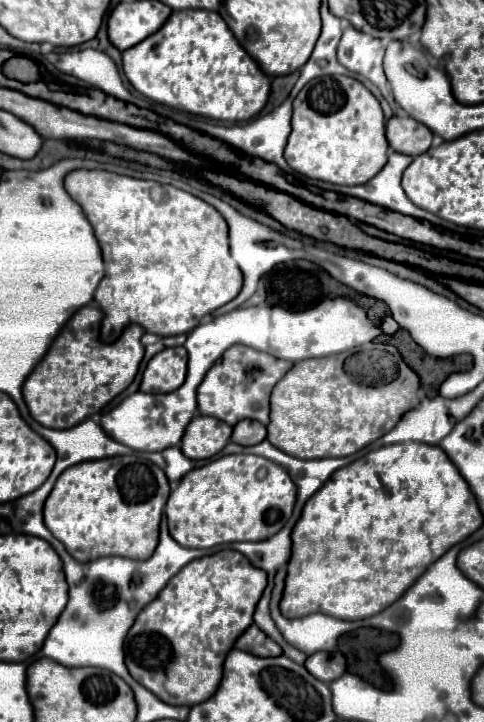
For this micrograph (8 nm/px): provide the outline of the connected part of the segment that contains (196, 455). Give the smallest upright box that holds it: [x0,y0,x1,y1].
[182,416,232,460]

